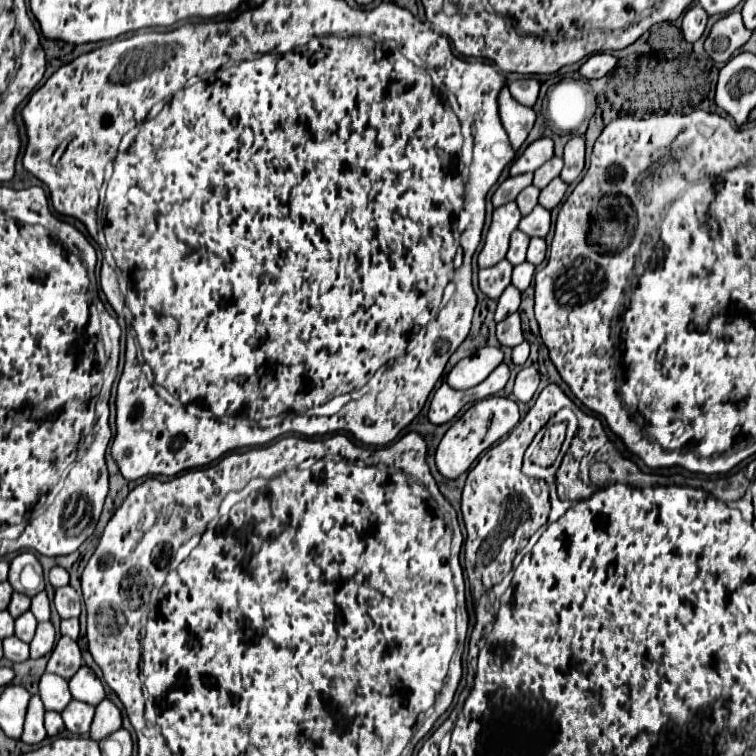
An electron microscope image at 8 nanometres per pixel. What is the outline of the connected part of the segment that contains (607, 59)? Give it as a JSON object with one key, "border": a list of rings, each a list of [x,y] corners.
{"border":[[[595,53],[591,57],[587,57],[587,61],[581,65],[579,75],[585,79],[599,79],[603,75],[607,75],[617,63],[617,57],[609,55],[609,53]]]}

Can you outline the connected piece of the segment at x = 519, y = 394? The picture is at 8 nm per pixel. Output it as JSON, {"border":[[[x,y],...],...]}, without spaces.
{"border":[[[523,367],[523,369],[517,373],[515,387],[513,387],[513,395],[515,395],[519,401],[529,403],[531,397],[535,395],[535,391],[537,391],[537,385],[539,385],[539,373],[537,373],[533,367]]]}

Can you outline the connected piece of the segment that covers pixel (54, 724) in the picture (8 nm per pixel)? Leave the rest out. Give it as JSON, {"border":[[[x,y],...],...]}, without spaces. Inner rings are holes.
{"border":[[[45,711],[45,729],[47,735],[59,735],[65,729],[61,715],[55,711]]]}

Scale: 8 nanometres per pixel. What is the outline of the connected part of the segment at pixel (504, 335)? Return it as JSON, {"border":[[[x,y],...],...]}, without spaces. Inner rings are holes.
{"border":[[[513,313],[507,319],[503,319],[501,323],[497,323],[497,339],[505,347],[515,347],[515,345],[523,343],[519,313]]]}

